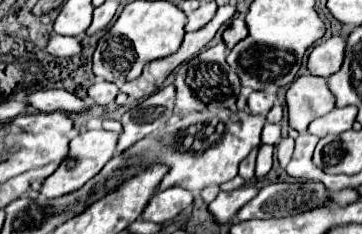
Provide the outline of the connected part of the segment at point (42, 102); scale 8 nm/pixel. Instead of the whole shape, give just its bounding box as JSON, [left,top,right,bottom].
[30,89,88,113]

